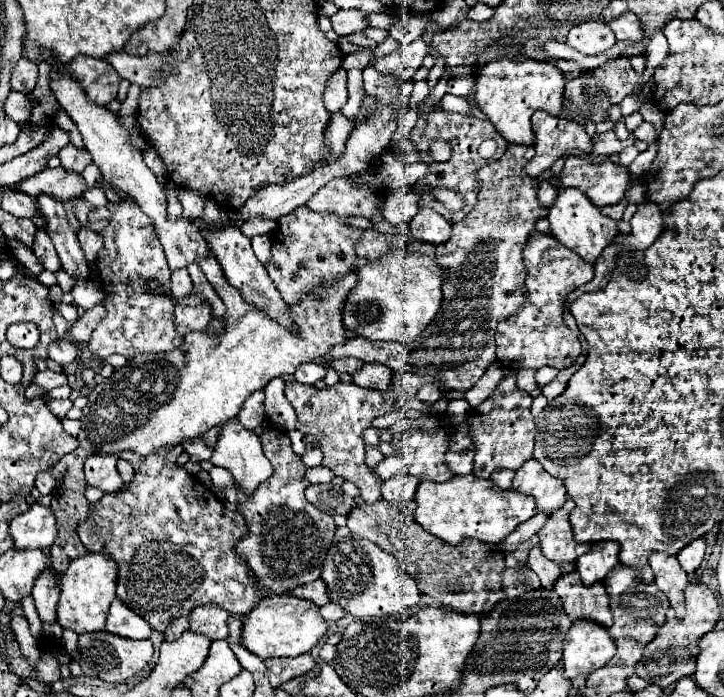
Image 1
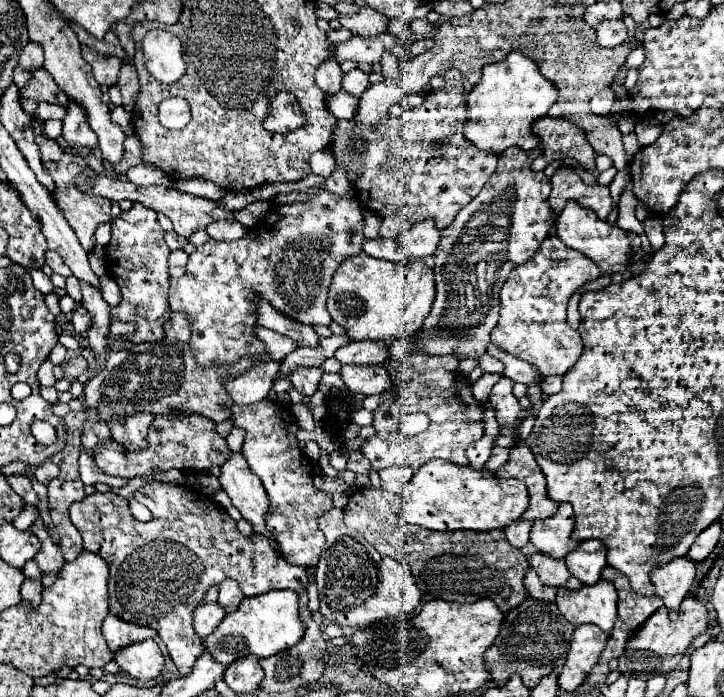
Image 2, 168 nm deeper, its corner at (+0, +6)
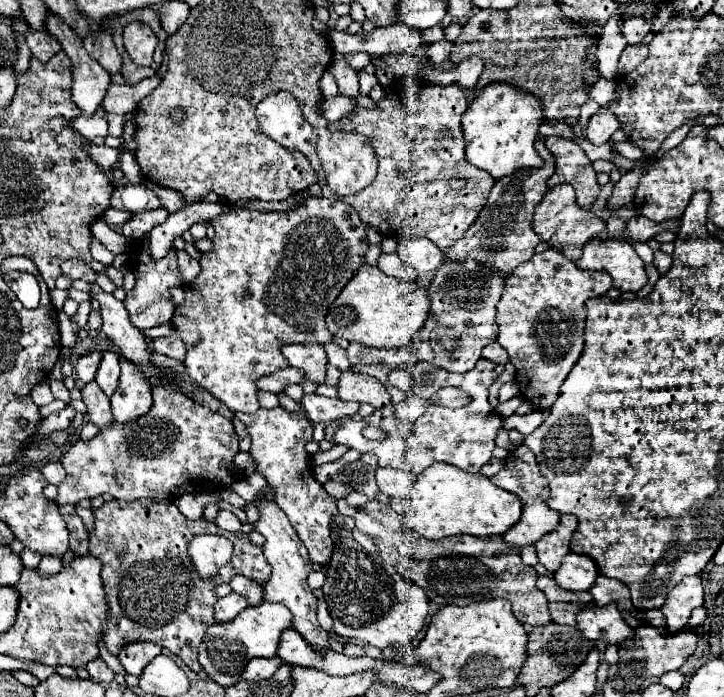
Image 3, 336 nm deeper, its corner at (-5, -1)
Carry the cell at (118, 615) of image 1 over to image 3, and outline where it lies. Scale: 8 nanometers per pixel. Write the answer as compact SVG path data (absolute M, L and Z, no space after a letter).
M135 642L133 646L127 646L123 652L119 652L119 660L125 666L127 674L135 674L139 676L145 666L161 654L161 646L159 644L151 644L151 642Z

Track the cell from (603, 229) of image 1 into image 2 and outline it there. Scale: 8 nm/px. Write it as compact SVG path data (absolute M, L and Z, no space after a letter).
M568 201L566 207L562 209L562 213L556 219L556 235L564 241L566 247L576 249L580 253L584 253L586 257L590 257L602 273L616 273L616 271L624 271L632 251L630 251L630 239L626 235L626 231L622 231L620 227L602 221L594 211L578 205L576 201Z

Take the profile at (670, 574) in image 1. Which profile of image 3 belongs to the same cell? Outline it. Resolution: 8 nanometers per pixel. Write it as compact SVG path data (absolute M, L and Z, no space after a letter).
M699 576L683 578L683 582L667 594L667 602L661 608L661 612L665 616L665 622L667 622L667 630L671 634L681 632L683 626L687 624L687 620L691 618L693 608L697 608L701 604L703 604L701 578Z

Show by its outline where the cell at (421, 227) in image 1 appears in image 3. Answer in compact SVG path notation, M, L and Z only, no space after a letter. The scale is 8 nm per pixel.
M405 238L397 242L397 254L419 274L431 274L443 262L443 252L429 238Z

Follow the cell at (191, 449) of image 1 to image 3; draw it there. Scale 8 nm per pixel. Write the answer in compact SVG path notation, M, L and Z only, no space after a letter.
M153 386L153 406L151 406L151 410L149 410L147 414L143 414L143 416L139 416L139 418L135 418L135 420L131 420L131 422L123 422L123 424L113 420L113 424L111 424L107 430L101 430L95 438L91 438L91 440L81 440L81 438L79 438L79 440L75 440L75 442L71 442L69 446L63 448L63 452L61 452L61 456L59 456L59 462L65 464L67 478L59 484L59 496L55 498L55 504L57 504L57 506L77 504L77 502L83 500L83 498L95 498L95 496L101 496L103 492L109 492L109 494L111 494L113 498L117 498L117 500L127 500L127 502L131 502L131 500L139 500L139 498L163 500L163 498L179 498L179 496L183 496L183 494L197 494L197 492L221 490L221 488L227 488L227 486L231 486L233 482L239 480L239 470L237 470L237 466L235 466L235 462L233 462L233 458L235 458L237 452L239 452L239 442L237 442L237 434L235 434L235 430L233 430L233 422L231 422L231 420L227 420L225 416L209 410L209 408L203 406L203 404L193 402L193 400L191 400L189 396L185 396L183 392L177 392L177 390L171 390L171 388L167 390L165 386Z

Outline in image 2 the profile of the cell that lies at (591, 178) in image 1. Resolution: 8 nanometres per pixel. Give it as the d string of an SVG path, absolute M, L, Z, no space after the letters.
M560 167L552 175L552 193L550 193L550 205L556 213L562 211L568 199L578 201L582 207L592 209L600 219L606 219L612 211L612 195L608 185L600 183L584 183L576 169L572 167Z

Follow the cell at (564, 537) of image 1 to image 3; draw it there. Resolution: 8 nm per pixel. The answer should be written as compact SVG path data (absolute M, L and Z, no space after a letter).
M561 514L559 526L551 534L545 534L535 544L537 558L549 572L555 572L561 566L561 558L569 552L569 540L575 528L577 528L577 518L571 514Z

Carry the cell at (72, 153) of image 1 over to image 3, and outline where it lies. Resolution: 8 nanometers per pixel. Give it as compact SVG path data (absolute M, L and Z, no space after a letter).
M53 12L45 18L47 30L59 40L63 52L73 62L73 98L83 114L95 114L111 84L109 74L83 48L83 40Z

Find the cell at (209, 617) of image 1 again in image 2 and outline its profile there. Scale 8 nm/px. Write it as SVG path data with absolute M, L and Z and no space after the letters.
M226 579L226 583L218 585L218 605L226 613L238 611L238 605L242 603L242 599L244 599L244 595L242 595L240 587L236 583L232 583L232 579Z

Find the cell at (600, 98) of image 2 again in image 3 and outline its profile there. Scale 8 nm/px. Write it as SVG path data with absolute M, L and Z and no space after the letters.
M601 108L595 116L591 116L585 136L591 144L605 144L617 128L619 128L619 124L615 122L615 116L609 114L609 110Z

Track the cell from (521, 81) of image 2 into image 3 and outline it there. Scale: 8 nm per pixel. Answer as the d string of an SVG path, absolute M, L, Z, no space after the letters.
M509 84L485 86L461 118L467 162L483 168L495 180L505 178L519 168L541 168L543 158L535 150L535 138L539 136L541 118L543 104L539 98L519 92Z

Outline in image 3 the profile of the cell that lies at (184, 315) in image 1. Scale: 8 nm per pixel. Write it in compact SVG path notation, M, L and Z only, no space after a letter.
M177 334L153 340L153 350L159 352L159 354L165 354L169 358L175 358L179 362L185 358L185 346L183 346L183 342L181 342L181 338Z

